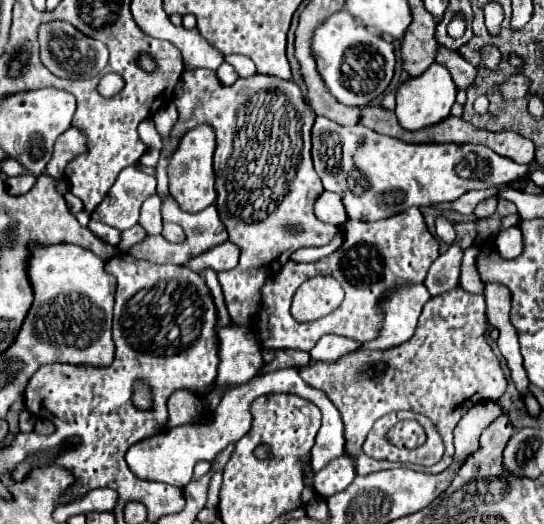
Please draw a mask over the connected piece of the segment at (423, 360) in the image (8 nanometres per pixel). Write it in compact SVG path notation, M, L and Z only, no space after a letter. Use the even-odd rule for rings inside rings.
M448 290L446 294L431 297L426 302L414 336L406 340L404 344L390 348L390 352L372 352L372 350L364 352L362 350L362 352L350 352L334 364L310 362L308 366L304 366L300 370L300 376L304 378L304 382L308 382L308 386L312 388L322 390L342 414L344 438L346 438L344 450L348 456L356 460L356 468L354 468L348 456L340 456L332 460L324 470L316 472L316 478L314 478L316 492L328 498L336 492L342 492L354 480L356 474L366 476L378 470L406 467L406 464L398 462L430 466L429 468L417 466L418 470L422 468L430 474L438 474L446 470L454 460L452 430L458 424L458 420L464 416L464 412L468 412L468 408L476 406L478 402L484 402L484 400L498 402L498 398L506 390L506 378L504 378L498 358L494 356L492 348L486 342L486 330L488 330L488 316L486 316L484 296L470 294L466 290ZM396 410L412 410L412 412L404 412L404 420L422 422L422 428L426 430L426 436L428 436L422 446L410 450L410 448L396 448L394 444L388 442L386 438L388 430L398 420L402 420L402 414ZM426 416L438 426L438 430ZM362 442L368 448L368 456L366 456L366 448L364 452L360 452Z

